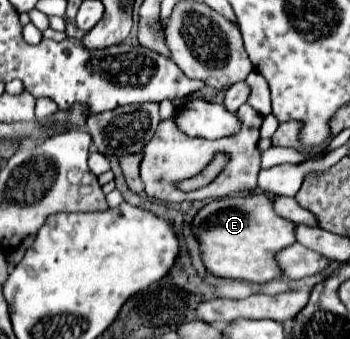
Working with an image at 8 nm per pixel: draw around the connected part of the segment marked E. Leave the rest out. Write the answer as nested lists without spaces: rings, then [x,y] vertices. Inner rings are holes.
[[[265,194],[229,196],[205,204],[193,216],[191,232],[199,242],[201,260],[207,272],[217,278],[233,278],[253,284],[279,278],[281,270],[275,262],[275,254],[295,242],[293,224],[275,214],[273,202]]]

